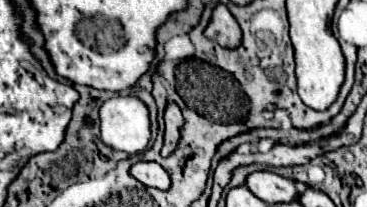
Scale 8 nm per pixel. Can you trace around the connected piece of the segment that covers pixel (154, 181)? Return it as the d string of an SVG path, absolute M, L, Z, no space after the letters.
M137 161L129 173L139 181L143 183L145 187L157 187L157 189L167 189L169 187L169 175L167 171L155 163L155 161Z

